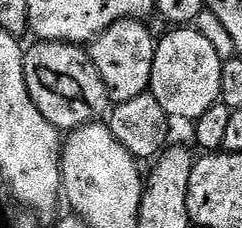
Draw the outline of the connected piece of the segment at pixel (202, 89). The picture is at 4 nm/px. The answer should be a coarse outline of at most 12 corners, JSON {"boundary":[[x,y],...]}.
{"boundary":[[190,25],[157,40],[149,94],[171,120],[222,98],[220,53]]}

